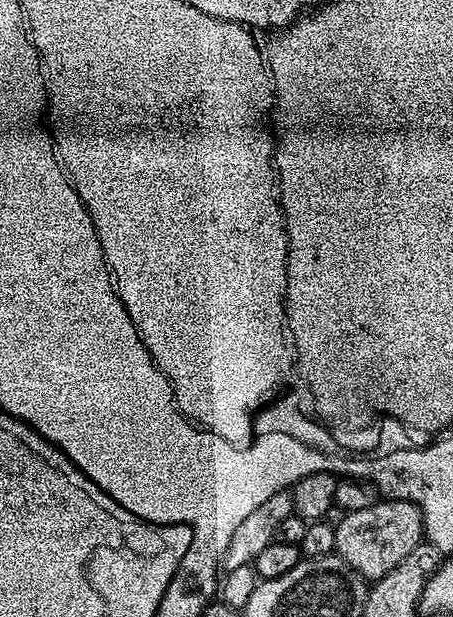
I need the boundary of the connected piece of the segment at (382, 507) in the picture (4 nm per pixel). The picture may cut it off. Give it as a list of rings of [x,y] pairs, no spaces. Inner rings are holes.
[[[382,498],[368,506],[368,510],[347,512],[341,518],[343,520],[337,521],[334,529],[334,552],[367,582],[378,580],[388,574],[388,570],[400,566],[400,562],[404,562],[404,558],[408,558],[408,554],[412,554],[412,550],[416,550],[416,546],[424,540],[422,511],[407,500]]]

